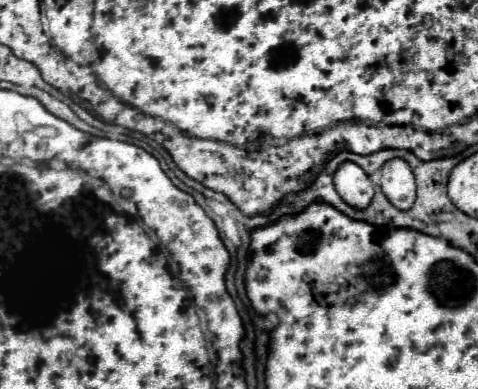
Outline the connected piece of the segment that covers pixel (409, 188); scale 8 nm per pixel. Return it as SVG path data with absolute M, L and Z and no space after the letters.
M394 158L382 166L380 188L398 210L410 210L416 200L414 174L400 158Z

